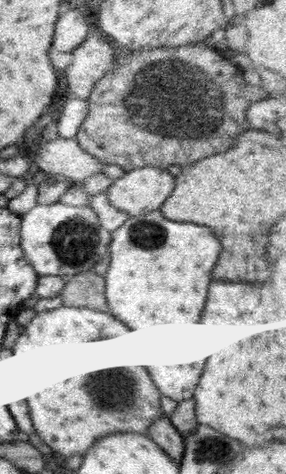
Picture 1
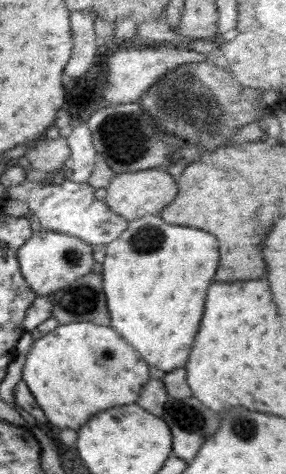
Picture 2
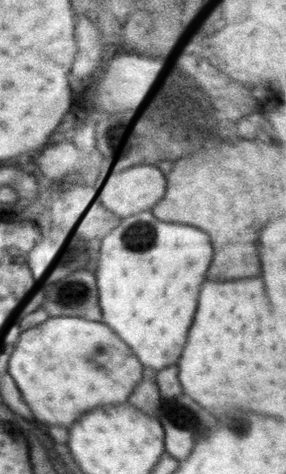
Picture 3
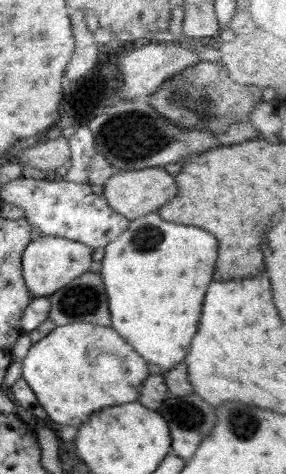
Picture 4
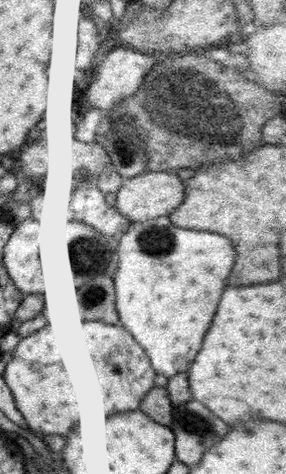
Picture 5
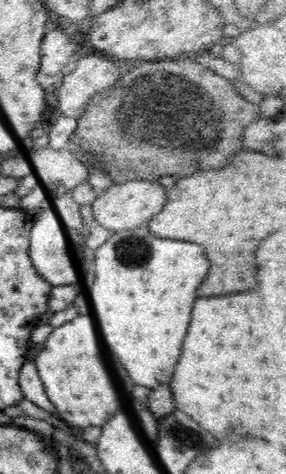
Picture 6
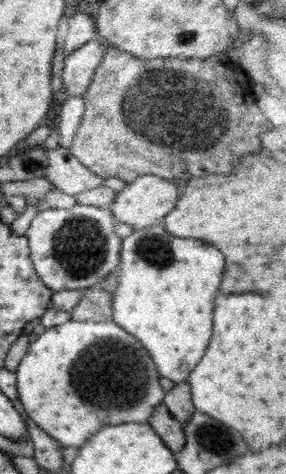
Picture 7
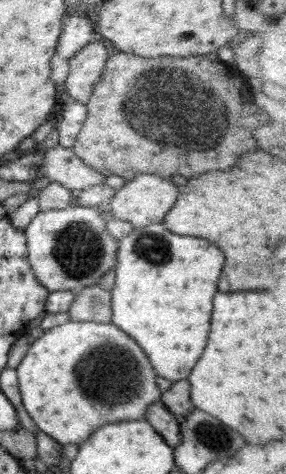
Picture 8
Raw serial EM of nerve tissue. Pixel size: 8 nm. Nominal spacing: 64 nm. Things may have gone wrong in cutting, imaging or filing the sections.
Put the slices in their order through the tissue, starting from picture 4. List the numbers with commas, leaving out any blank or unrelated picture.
4, 2, 3, 5, 6, 1, 8, 7

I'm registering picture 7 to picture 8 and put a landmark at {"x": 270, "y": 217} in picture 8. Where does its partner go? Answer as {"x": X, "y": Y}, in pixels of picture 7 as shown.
{"x": 270, "y": 217}

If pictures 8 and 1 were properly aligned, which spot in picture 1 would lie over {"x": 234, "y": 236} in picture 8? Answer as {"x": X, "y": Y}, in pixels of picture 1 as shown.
{"x": 230, "y": 224}

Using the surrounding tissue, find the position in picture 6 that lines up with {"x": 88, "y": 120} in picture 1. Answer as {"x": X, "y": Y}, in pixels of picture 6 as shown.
{"x": 74, "y": 134}

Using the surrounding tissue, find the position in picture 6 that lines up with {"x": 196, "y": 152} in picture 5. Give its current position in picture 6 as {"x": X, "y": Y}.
{"x": 180, "y": 156}

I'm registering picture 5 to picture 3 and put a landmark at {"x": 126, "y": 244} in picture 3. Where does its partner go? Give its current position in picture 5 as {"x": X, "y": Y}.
{"x": 143, "y": 247}

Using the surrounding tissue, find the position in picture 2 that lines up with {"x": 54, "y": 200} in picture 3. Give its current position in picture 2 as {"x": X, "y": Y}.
{"x": 45, "y": 195}

